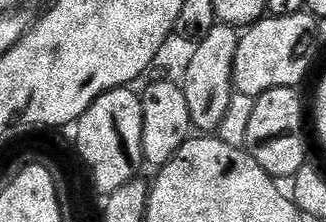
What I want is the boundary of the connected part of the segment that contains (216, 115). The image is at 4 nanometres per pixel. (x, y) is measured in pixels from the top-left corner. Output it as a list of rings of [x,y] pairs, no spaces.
[[[220,22],[207,34],[207,38],[196,41],[196,48],[187,70],[180,77],[179,83],[183,94],[187,94],[187,106],[191,110],[191,122],[194,129],[201,134],[213,134],[226,117],[227,108],[235,93],[233,86],[233,63],[235,50],[241,37],[238,29]]]

